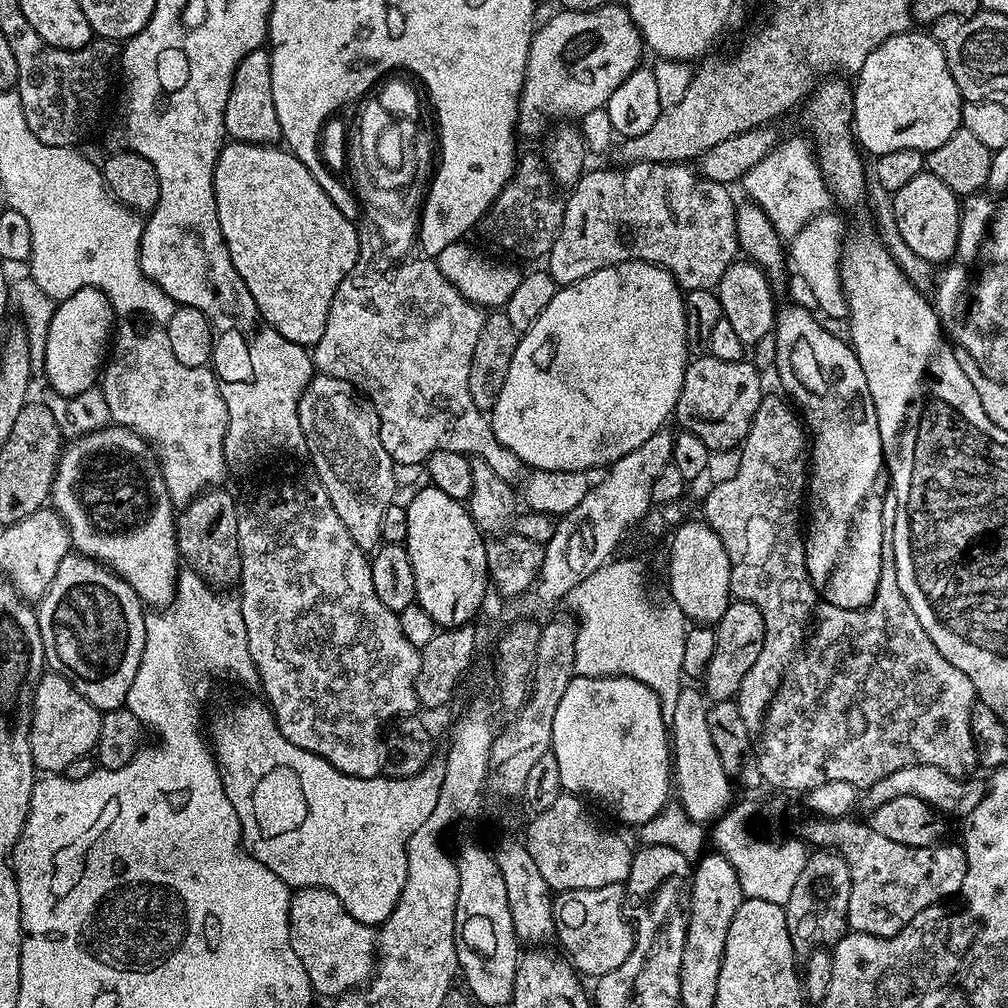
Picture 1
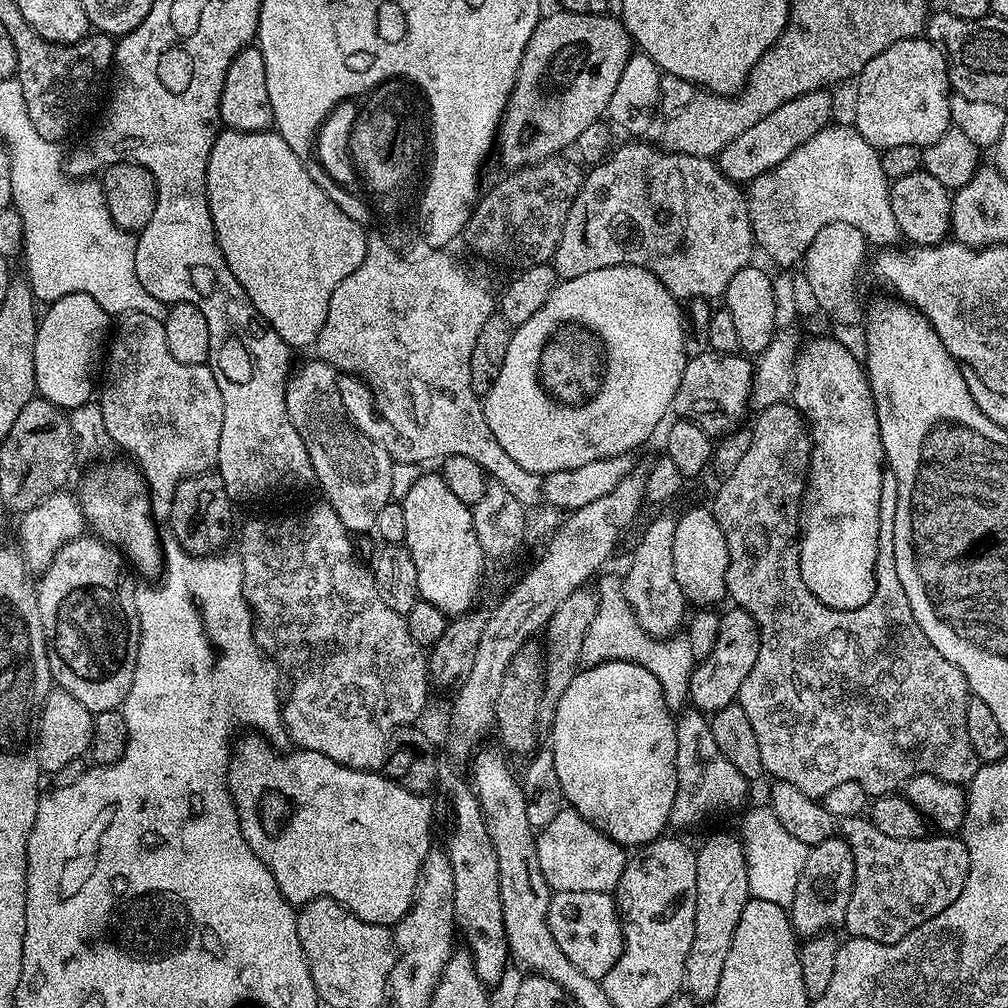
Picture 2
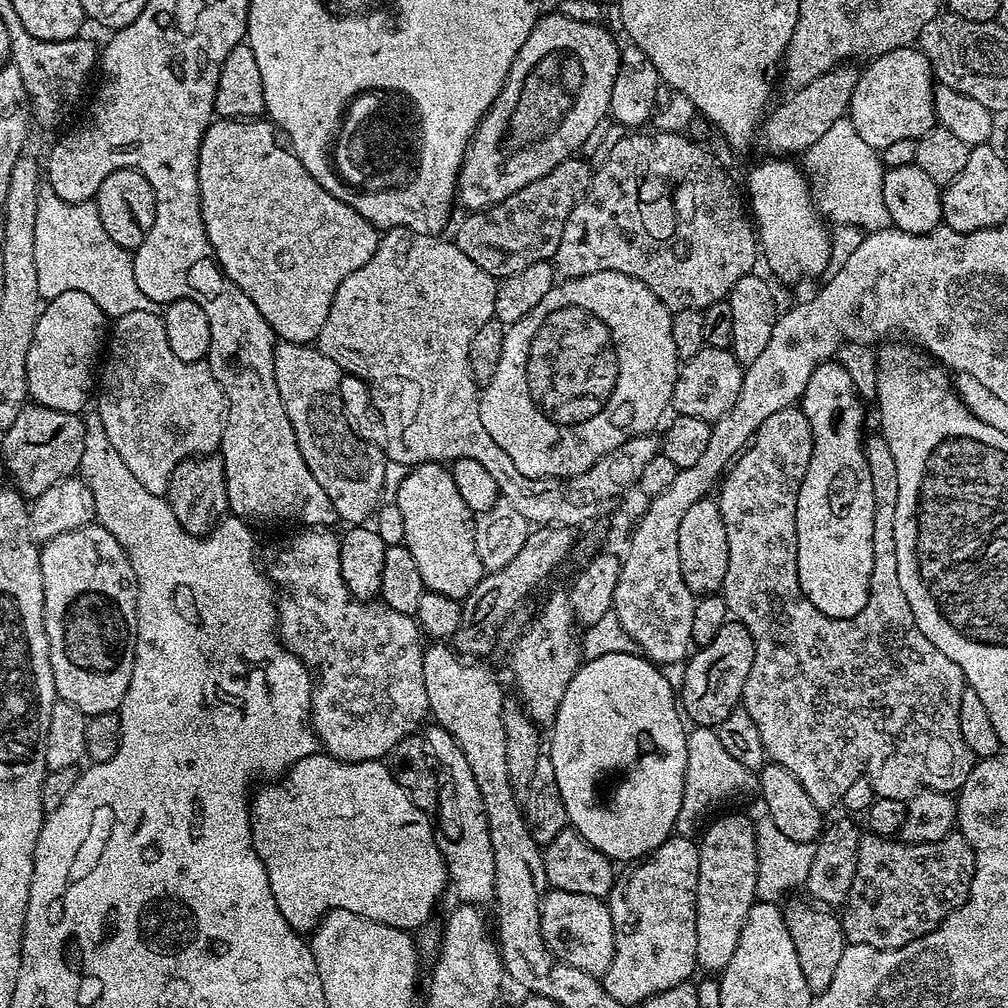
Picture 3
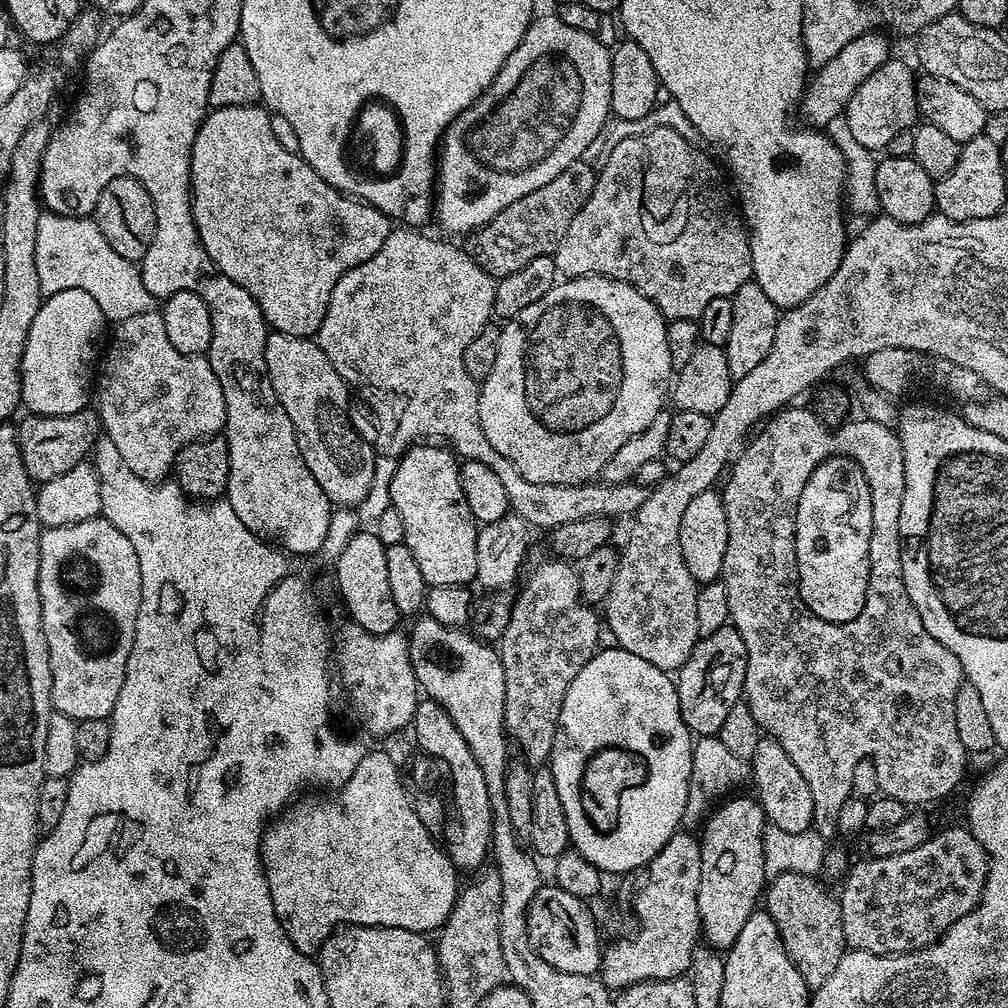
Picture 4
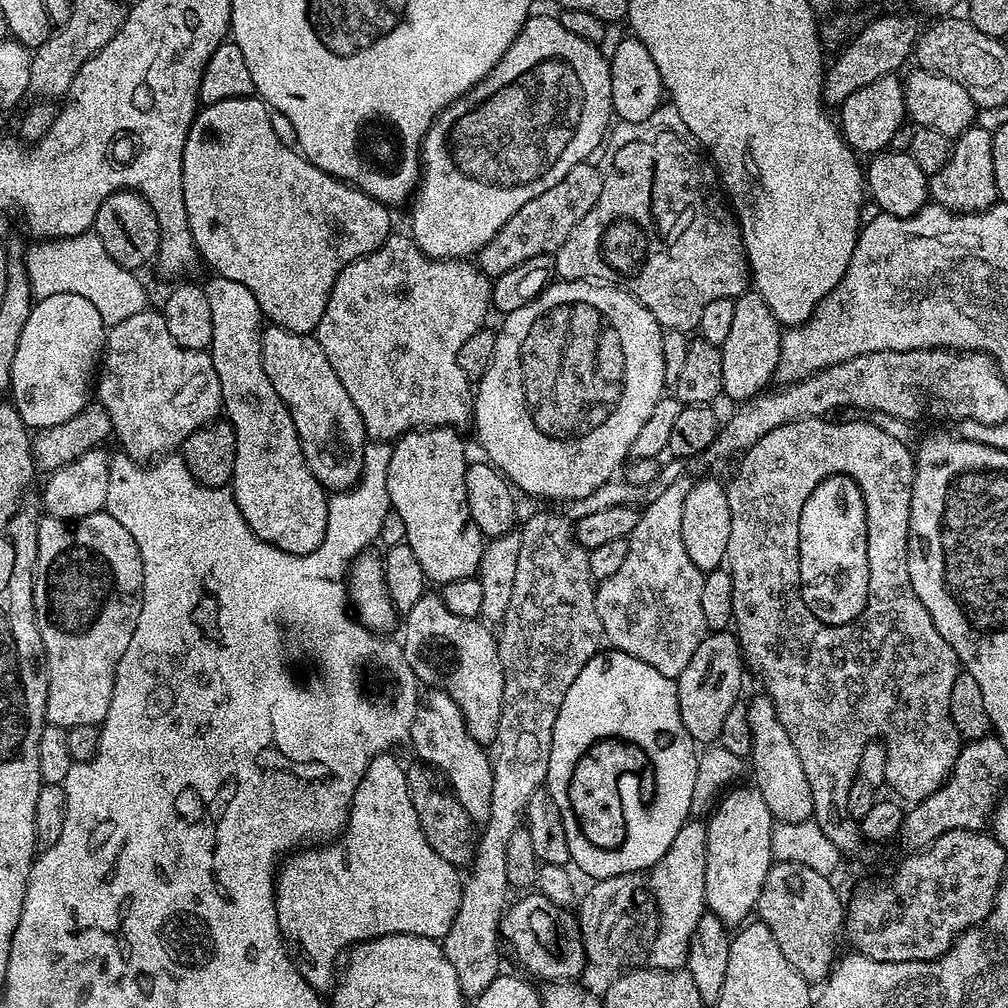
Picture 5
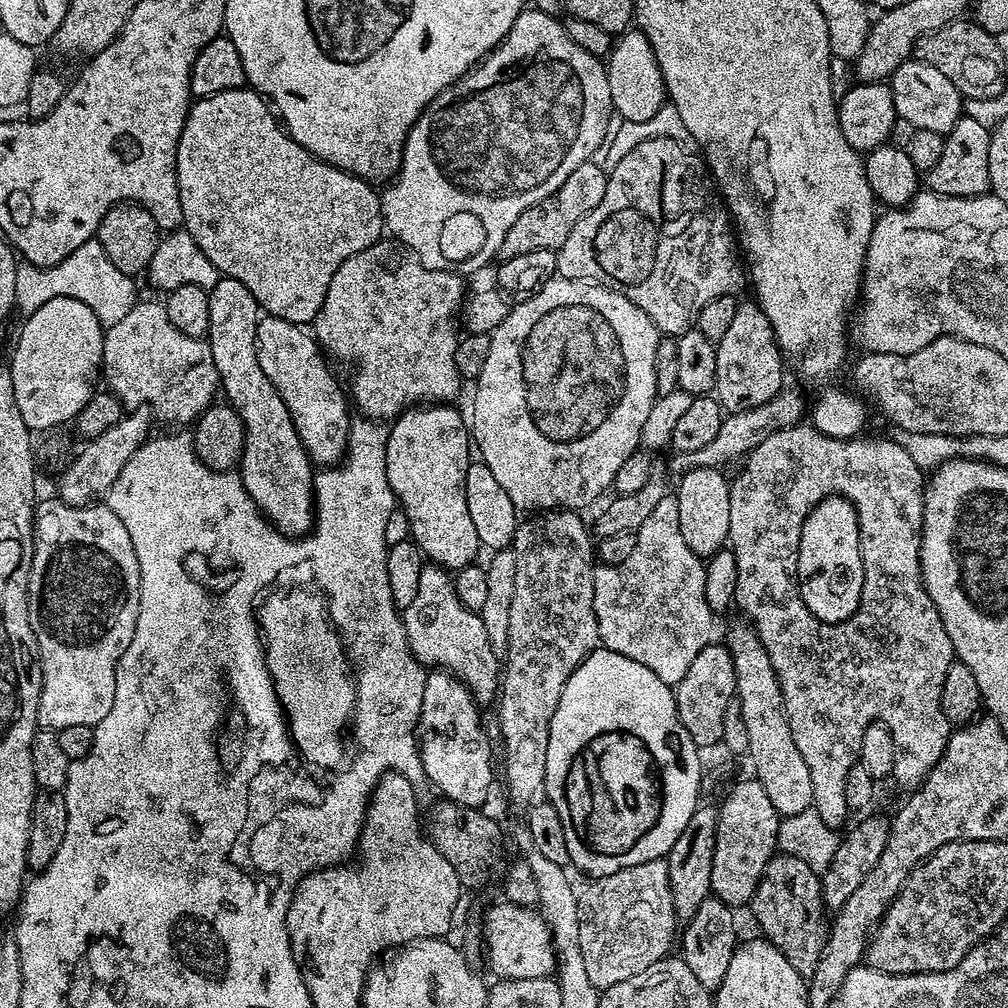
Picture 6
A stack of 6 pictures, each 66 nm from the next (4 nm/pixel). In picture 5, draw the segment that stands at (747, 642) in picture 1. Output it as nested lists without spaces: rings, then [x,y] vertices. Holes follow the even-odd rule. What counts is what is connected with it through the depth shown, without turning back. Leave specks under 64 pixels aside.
[[[728,630],[709,631],[698,650],[694,650],[694,658],[686,662],[686,670],[682,670],[676,680],[676,693],[682,726],[686,726],[690,738],[697,745],[708,746],[719,741],[722,721],[741,699],[740,687],[744,684],[744,672],[746,673],[746,661],[740,651],[740,642]]]

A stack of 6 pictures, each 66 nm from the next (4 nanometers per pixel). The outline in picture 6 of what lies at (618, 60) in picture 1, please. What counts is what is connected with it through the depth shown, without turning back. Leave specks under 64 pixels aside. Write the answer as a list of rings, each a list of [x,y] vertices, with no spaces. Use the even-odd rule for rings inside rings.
[[[533,7],[517,12],[514,26],[510,26],[503,42],[494,51],[489,52],[475,68],[471,68],[466,75],[439,92],[425,106],[424,113],[416,119],[415,126],[408,132],[400,157],[400,170],[382,192],[380,205],[385,229],[430,270],[455,272],[465,278],[471,277],[471,272],[482,271],[492,259],[495,261],[499,257],[502,242],[510,226],[514,226],[518,214],[522,214],[522,210],[530,210],[530,206],[554,194],[554,190],[558,190],[558,186],[562,186],[562,182],[566,182],[566,178],[570,178],[570,174],[574,174],[578,166],[589,163],[595,157],[592,155],[600,152],[600,143],[613,114],[608,69],[602,63],[601,57],[586,54],[582,46],[576,45],[555,15],[542,13]]]

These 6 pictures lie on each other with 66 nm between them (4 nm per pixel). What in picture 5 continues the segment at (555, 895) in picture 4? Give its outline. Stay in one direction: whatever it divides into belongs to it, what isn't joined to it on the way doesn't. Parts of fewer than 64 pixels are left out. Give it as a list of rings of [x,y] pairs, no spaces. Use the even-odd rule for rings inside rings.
[[[539,890],[529,891],[520,896],[521,900],[513,899],[505,907],[504,916],[500,919],[500,935],[512,947],[514,955],[520,959],[524,968],[529,968],[546,982],[572,982],[583,968],[586,968],[584,955],[584,937],[580,934],[580,922],[575,915],[568,913],[567,907],[555,904],[553,900],[544,896]]]

